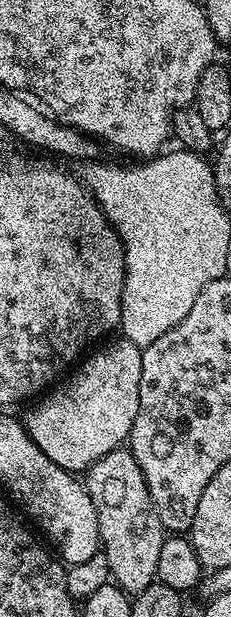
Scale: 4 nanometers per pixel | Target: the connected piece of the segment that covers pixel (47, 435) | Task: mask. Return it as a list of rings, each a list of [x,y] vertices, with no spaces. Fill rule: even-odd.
[[[121,337],[115,339],[115,343],[100,348],[95,355],[87,354],[61,382],[51,386],[33,404],[35,407],[27,413],[26,419],[24,418],[26,431],[32,437],[32,441],[36,441],[40,449],[44,449],[44,457],[52,457],[52,461],[56,461],[56,465],[60,465],[65,471],[85,472],[97,459],[119,450],[130,438],[130,430],[140,409],[142,348]]]

